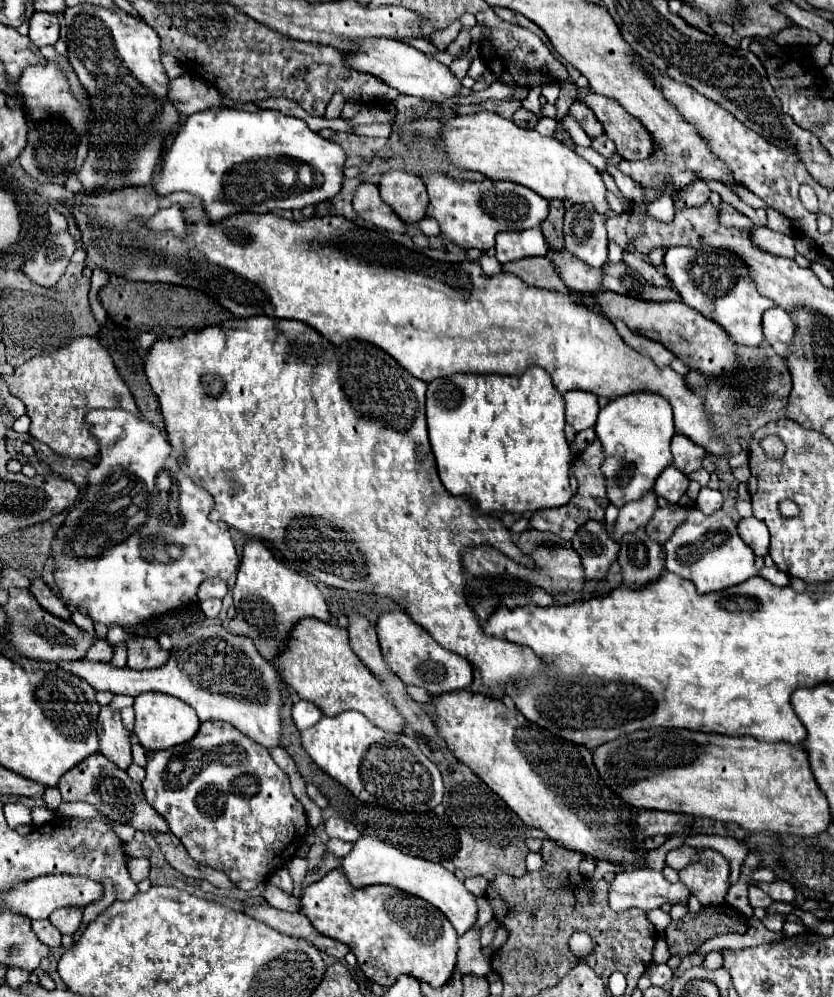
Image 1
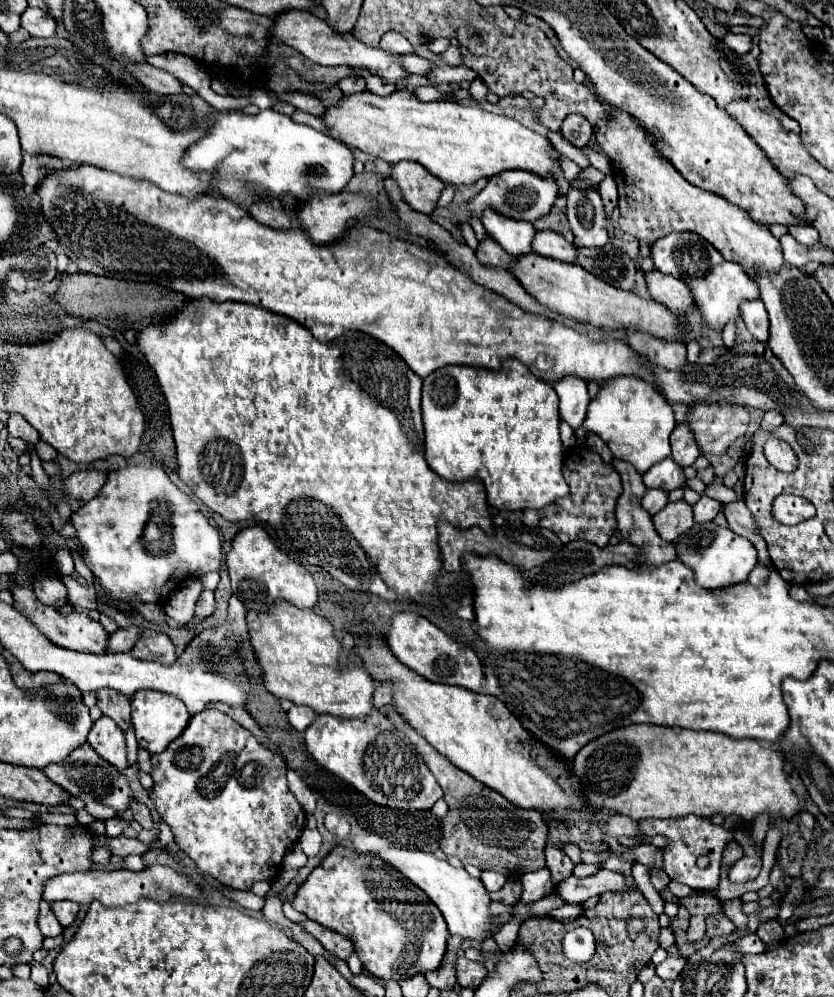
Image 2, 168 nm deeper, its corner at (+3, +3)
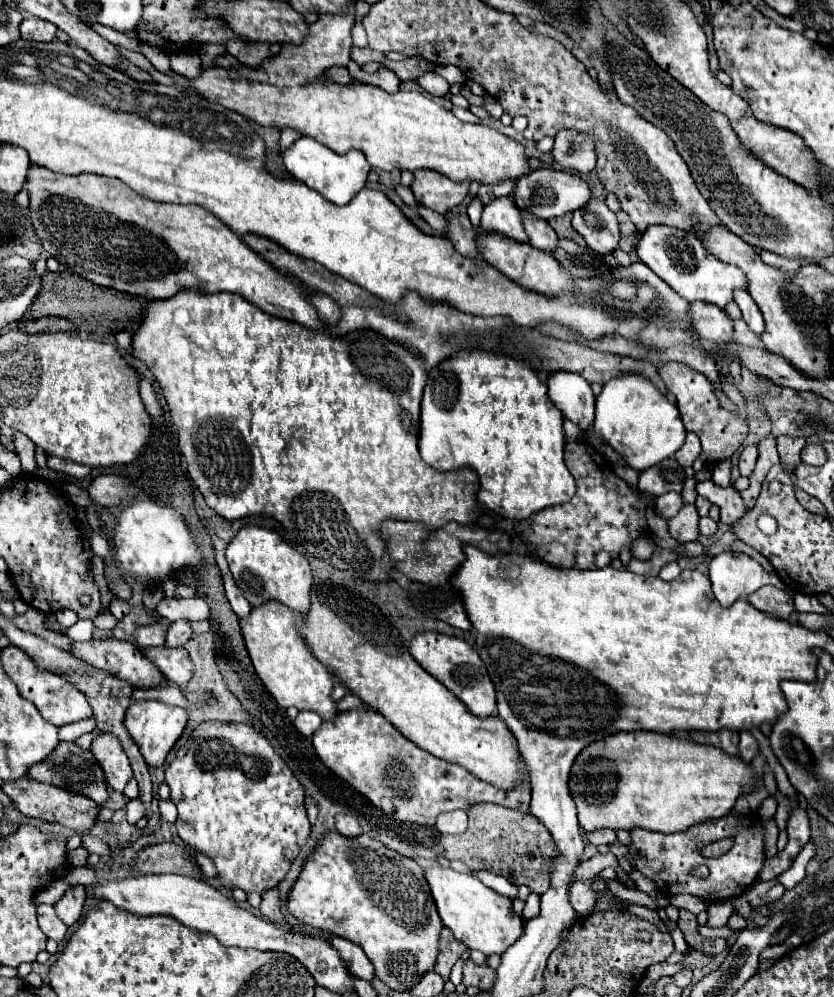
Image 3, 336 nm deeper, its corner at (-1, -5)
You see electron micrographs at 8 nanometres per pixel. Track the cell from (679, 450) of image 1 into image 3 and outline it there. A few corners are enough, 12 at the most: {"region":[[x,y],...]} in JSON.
{"region":[[687,433],[683,447],[675,453],[681,467],[691,467],[701,453],[699,437]]}

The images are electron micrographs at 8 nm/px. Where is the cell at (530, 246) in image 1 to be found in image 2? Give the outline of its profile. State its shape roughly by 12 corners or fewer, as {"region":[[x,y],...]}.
{"region":[[485,209],[481,223],[509,255],[531,253],[533,223]]}

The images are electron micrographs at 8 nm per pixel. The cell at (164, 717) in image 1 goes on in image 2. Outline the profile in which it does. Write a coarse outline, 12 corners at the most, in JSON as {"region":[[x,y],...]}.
{"region":[[161,691],[131,697],[141,749],[161,753],[189,723],[181,699]]}

